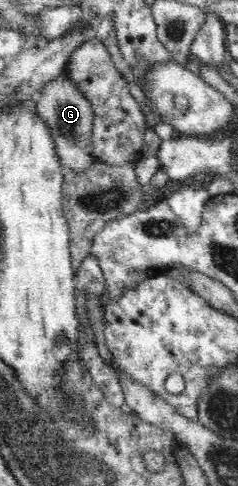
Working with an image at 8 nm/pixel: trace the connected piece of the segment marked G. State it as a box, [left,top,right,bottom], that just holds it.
[36,70,97,172]

